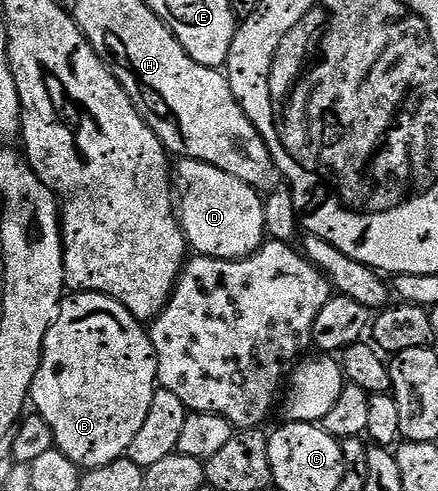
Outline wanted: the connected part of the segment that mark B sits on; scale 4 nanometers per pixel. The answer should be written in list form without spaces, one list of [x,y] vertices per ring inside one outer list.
[[[71,292],[64,295],[57,318],[45,334],[43,358],[31,383],[29,400],[33,408],[35,404],[38,416],[49,422],[55,448],[80,469],[90,470],[126,457],[128,446],[145,423],[145,414],[149,414],[158,384],[159,367],[148,329],[112,296],[101,292]]]

